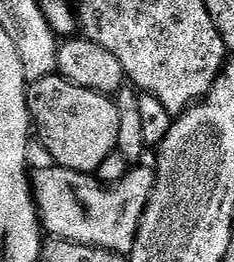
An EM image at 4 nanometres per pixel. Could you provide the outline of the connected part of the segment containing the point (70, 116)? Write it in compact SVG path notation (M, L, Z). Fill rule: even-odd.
M55 73L33 80L26 88L26 100L37 142L52 155L57 166L94 173L104 157L115 154L120 117L111 96L72 85L72 81Z

